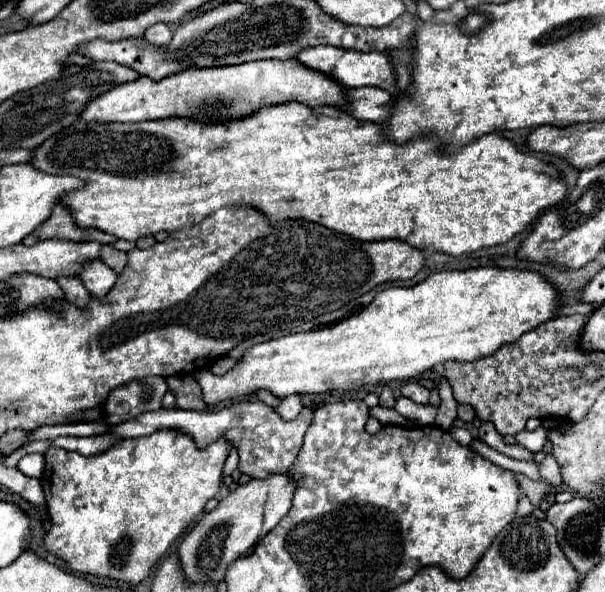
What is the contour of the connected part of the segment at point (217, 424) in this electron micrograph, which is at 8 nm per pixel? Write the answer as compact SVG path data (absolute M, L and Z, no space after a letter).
M247 400L247 402L237 402L227 408L221 408L219 412L191 412L191 410L181 410L181 408L171 408L171 410L155 410L149 414L141 414L129 422L113 426L111 434L117 434L121 438L139 438L153 434L157 430L177 430L187 436L191 436L197 444L197 448L205 448L217 438L225 438L233 448L237 448L239 456L239 468L243 474L249 474L251 478L267 478L271 474L285 474L293 460L297 458L305 430L309 428L313 420L313 410L303 408L301 414L285 422L279 414L269 410L267 404L261 400Z

